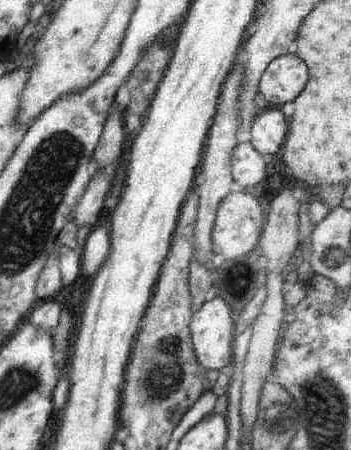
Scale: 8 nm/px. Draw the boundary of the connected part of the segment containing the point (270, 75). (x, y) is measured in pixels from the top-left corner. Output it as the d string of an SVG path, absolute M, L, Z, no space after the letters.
M295 54L276 58L265 69L258 84L258 93L271 107L281 108L285 102L294 101L305 88L309 78L307 65Z

